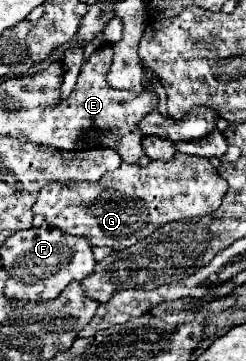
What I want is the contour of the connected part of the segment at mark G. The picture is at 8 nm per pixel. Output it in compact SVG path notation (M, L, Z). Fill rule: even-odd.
M178 153L170 161L152 161L148 167L122 163L116 171L112 171L112 175L104 175L104 179L96 183L72 183L72 187L66 187L62 183L48 183L40 191L32 213L42 215L46 223L70 235L86 235L92 245L106 245L116 251L122 251L144 239L146 235L152 235L160 225L168 221L192 219L214 213L220 207L220 201L226 191L228 183L216 173L216 169L206 157Z

